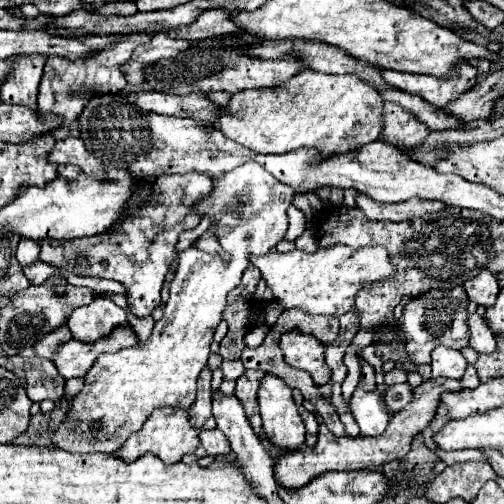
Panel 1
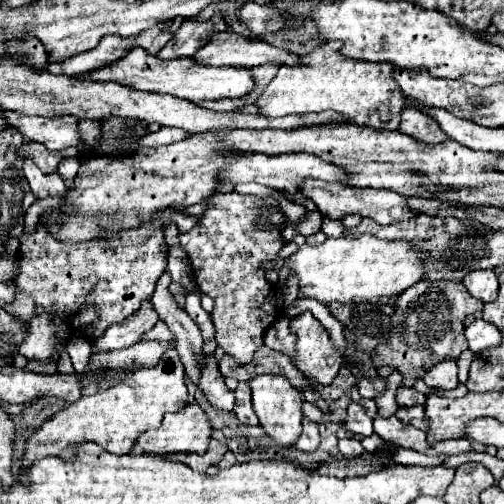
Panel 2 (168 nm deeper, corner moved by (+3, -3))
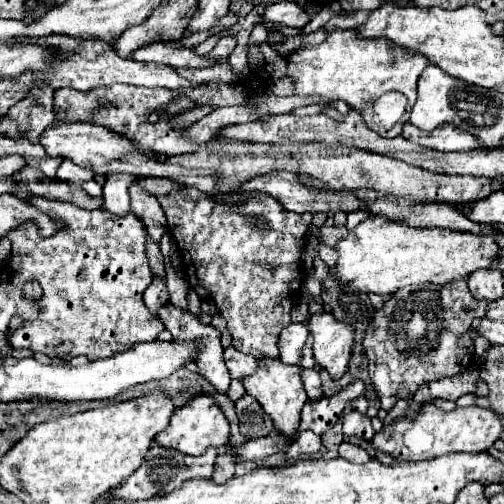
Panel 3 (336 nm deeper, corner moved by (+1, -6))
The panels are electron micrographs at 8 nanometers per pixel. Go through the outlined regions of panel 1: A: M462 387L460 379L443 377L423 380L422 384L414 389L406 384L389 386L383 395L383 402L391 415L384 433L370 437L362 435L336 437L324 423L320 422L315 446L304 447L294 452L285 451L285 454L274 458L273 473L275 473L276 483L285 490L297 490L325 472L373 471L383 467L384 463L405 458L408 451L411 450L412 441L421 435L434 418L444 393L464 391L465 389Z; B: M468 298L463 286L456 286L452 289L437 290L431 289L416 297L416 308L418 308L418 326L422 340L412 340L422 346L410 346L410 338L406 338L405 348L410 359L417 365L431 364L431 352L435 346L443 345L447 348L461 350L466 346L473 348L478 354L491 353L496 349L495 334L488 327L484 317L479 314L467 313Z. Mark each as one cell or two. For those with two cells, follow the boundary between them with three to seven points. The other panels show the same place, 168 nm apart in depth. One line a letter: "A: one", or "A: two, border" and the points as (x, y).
A: two, border (413, 389), (412, 395), (404, 407), (391, 413)
B: two, border (469, 315), (466, 318), (468, 346)

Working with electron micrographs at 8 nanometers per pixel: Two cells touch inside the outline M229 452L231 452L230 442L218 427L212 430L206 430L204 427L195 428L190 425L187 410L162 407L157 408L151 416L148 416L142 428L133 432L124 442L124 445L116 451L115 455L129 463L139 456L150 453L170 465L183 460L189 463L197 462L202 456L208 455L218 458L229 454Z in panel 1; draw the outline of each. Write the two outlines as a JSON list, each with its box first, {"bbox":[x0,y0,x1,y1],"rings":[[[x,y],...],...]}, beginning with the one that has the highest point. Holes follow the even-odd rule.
[{"bbox":[115,407,200,465],"rings":[[[162,407],[157,408],[151,416],[148,416],[142,428],[133,432],[124,442],[124,445],[116,451],[115,455],[129,463],[139,456],[150,453],[170,465],[185,460],[187,453],[194,453],[198,445],[200,445],[198,428],[190,425],[187,410]]]},{"bbox":[186,427,231,463],"rings":[[[204,427],[198,428],[198,438],[200,445],[194,453],[187,453],[186,462],[193,463],[202,456],[222,457],[231,452],[230,442],[226,435],[218,427],[206,430]]]}]

